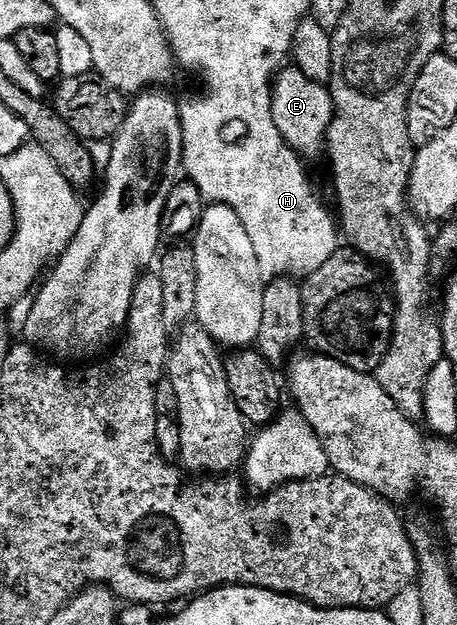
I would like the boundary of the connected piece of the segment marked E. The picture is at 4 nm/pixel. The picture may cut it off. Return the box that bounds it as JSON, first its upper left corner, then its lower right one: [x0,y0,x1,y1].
[272,66,337,158]

